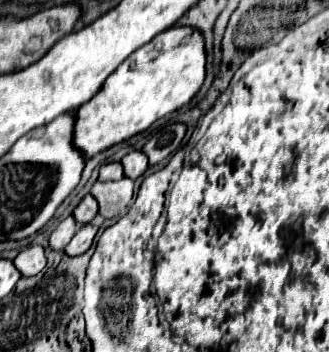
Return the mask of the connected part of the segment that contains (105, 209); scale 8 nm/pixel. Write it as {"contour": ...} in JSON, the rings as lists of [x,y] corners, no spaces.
{"contour":[[[129,177],[105,183],[97,181],[91,189],[91,195],[99,199],[99,215],[111,219],[123,215],[129,209],[133,197],[133,181]]]}

